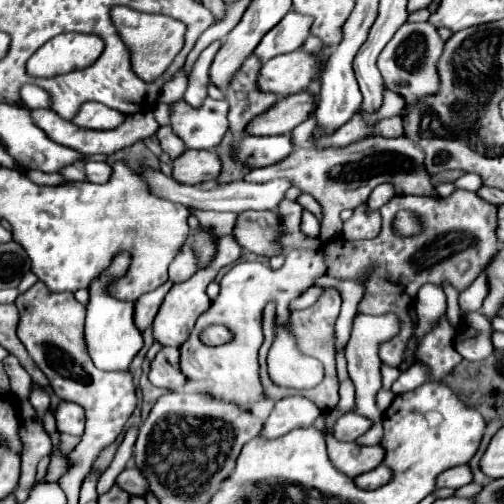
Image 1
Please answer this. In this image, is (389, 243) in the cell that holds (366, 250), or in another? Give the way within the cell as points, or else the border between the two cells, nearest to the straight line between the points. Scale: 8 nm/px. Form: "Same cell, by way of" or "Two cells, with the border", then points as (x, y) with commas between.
Same cell, by way of (377, 248)

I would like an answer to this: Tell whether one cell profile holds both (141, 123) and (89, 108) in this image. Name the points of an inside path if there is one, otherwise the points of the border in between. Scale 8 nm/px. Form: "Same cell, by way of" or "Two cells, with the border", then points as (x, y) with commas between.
Two cells, with the border (72, 121), (79, 127), (106, 131), (119, 127), (126, 116)

